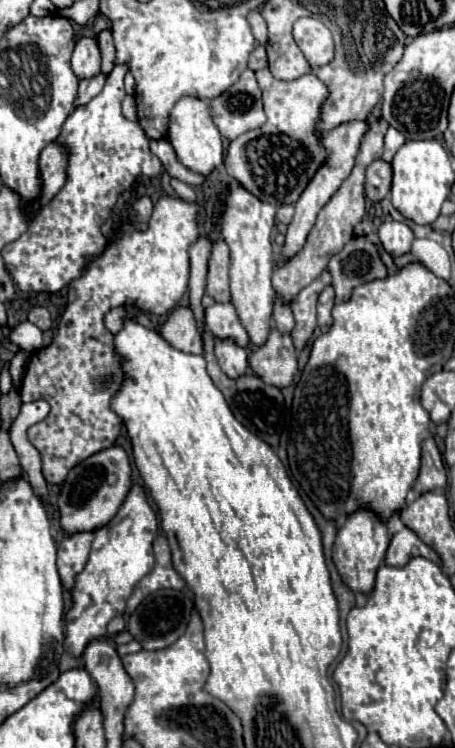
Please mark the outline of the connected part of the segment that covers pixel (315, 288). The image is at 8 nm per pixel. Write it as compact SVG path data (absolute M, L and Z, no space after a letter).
M323 270L321 276L317 280L313 280L307 288L303 288L295 300L291 302L291 310L295 316L295 328L291 332L295 348L303 350L303 346L307 344L307 340L311 338L317 322L315 322L315 306L317 306L317 298L323 292L325 286L331 286L331 274L329 270Z

